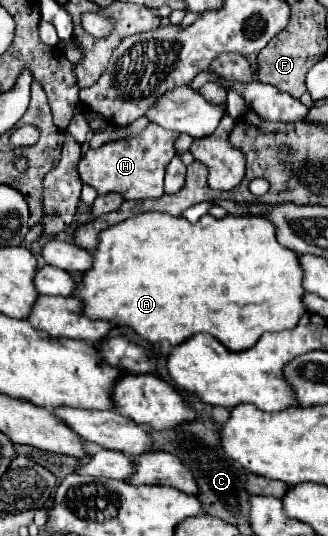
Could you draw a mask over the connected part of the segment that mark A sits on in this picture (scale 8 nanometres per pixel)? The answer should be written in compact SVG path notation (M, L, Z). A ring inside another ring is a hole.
M145 212L145 214L137 214L133 218L127 218L119 224L109 226L107 230L103 230L99 234L99 246L93 252L93 264L87 272L81 274L79 284L75 286L75 292L71 292L73 298L79 298L83 304L83 316L91 318L91 320L105 320L111 322L113 326L129 326L131 330L137 332L137 336L141 340L147 340L151 344L159 344L163 340L167 340L171 346L181 344L183 340L187 340L189 336L197 334L197 332L205 332L211 334L213 338L217 338L227 350L231 352L241 352L251 348L261 334L265 332L281 332L281 330L289 330L299 322L299 316L303 312L307 312L307 308L301 304L301 296L303 296L303 286L301 286L301 266L297 262L297 254L283 248L277 238L275 238L275 228L267 218L261 216L233 216L227 214L225 218L213 218L209 214L201 216L195 224L187 222L183 216L169 216L165 212Z

